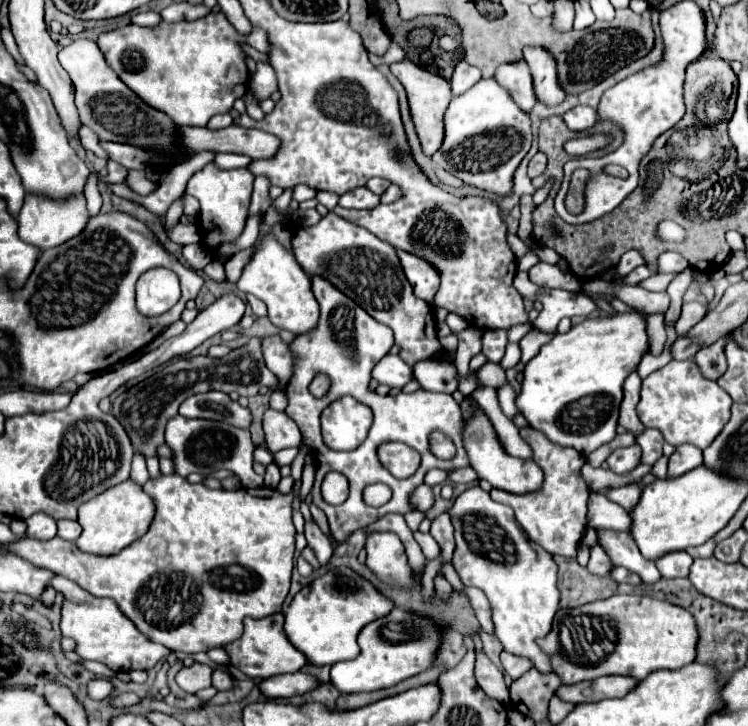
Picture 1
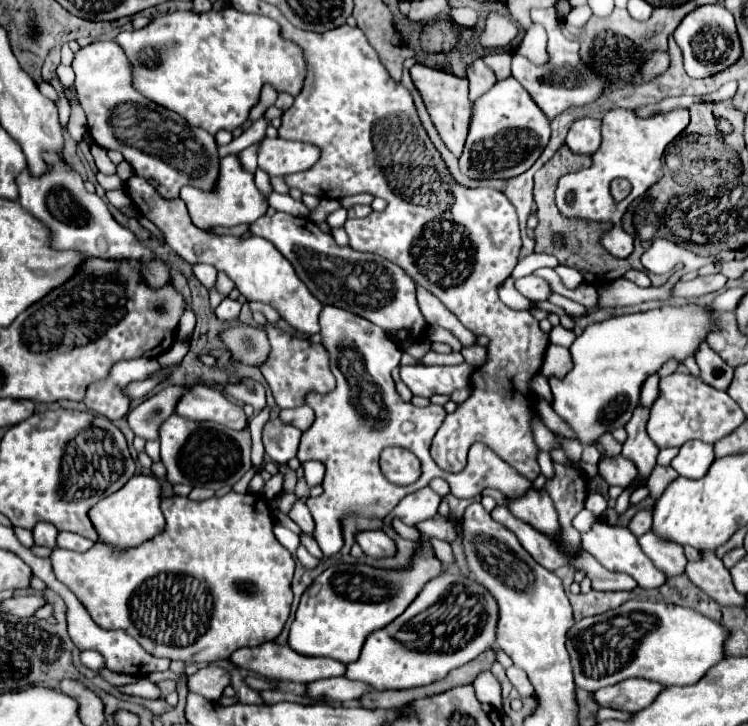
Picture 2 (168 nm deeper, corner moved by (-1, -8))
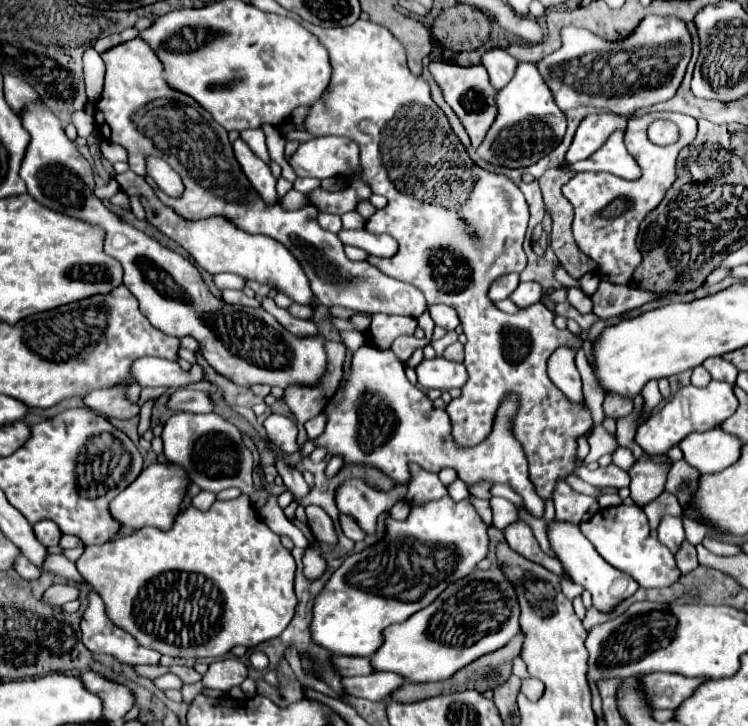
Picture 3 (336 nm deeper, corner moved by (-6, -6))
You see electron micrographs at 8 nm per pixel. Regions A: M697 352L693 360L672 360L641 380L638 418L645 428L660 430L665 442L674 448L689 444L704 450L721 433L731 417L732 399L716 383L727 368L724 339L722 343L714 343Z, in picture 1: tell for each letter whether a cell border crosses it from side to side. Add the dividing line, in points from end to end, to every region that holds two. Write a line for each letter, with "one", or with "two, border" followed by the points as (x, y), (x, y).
A: two, border (693, 359), (707, 378), (715, 380)

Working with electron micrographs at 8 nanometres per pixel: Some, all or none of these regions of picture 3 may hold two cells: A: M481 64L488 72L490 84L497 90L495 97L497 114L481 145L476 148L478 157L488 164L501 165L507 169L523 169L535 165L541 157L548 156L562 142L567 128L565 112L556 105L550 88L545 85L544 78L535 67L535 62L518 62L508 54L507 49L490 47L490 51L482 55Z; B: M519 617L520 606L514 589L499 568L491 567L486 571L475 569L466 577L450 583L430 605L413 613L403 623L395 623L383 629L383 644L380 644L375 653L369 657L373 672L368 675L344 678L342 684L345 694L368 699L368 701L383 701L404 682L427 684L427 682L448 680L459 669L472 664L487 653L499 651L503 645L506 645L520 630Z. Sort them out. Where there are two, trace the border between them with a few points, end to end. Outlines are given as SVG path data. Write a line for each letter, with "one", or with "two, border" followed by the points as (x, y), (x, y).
A: two, border (518, 62), (511, 79), (502, 88), (497, 90)
B: two, border (373, 672), (391, 671), (400, 675), (405, 681)

